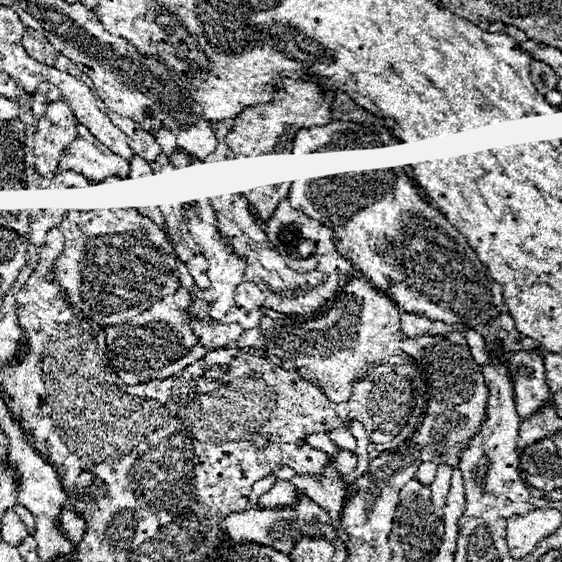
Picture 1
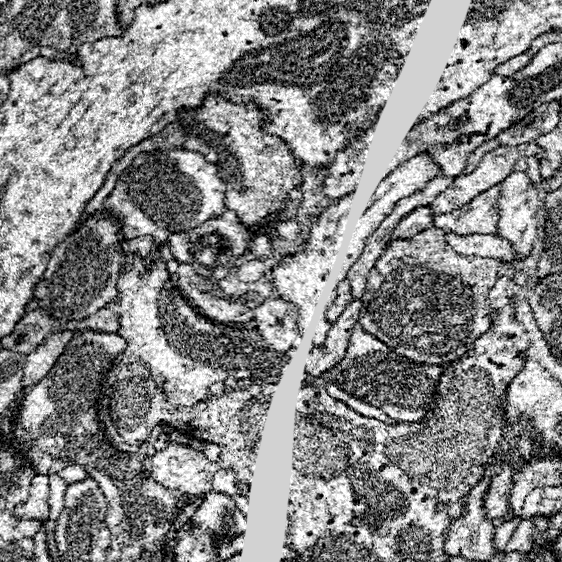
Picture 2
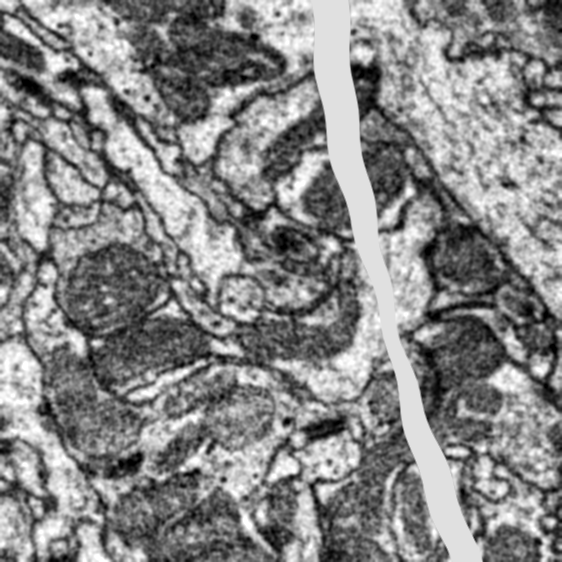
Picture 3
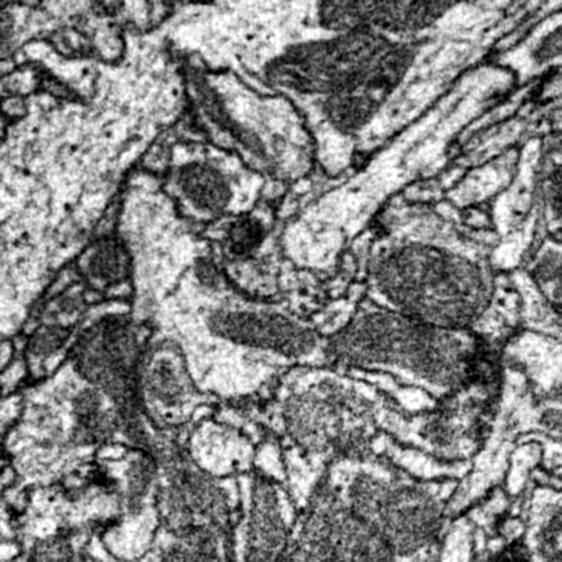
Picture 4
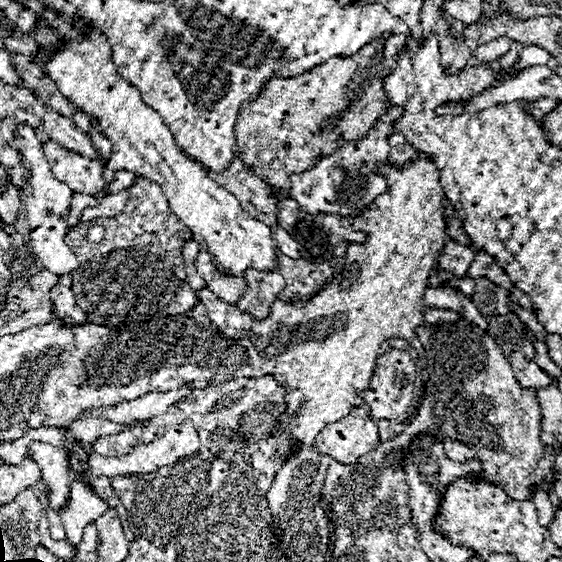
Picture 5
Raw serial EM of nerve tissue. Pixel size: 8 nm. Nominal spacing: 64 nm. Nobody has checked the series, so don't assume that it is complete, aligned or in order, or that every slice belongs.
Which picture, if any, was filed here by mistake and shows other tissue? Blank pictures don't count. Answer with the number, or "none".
none

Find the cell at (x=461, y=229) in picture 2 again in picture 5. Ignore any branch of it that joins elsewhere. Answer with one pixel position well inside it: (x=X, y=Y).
(x=85, y=176)

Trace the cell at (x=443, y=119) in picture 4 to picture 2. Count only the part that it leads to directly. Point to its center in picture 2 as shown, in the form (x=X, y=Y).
(x=304, y=281)

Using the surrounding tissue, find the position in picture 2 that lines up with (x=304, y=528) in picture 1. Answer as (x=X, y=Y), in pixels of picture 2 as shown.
(x=199, y=540)

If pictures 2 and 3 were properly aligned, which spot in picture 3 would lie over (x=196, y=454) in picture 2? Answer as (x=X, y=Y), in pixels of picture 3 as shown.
(x=316, y=446)

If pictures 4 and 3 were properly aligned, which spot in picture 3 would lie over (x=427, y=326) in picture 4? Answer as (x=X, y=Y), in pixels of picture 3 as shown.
(x=122, y=329)

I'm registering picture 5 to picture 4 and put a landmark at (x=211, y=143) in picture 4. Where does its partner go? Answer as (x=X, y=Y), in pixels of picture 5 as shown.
(x=348, y=142)

